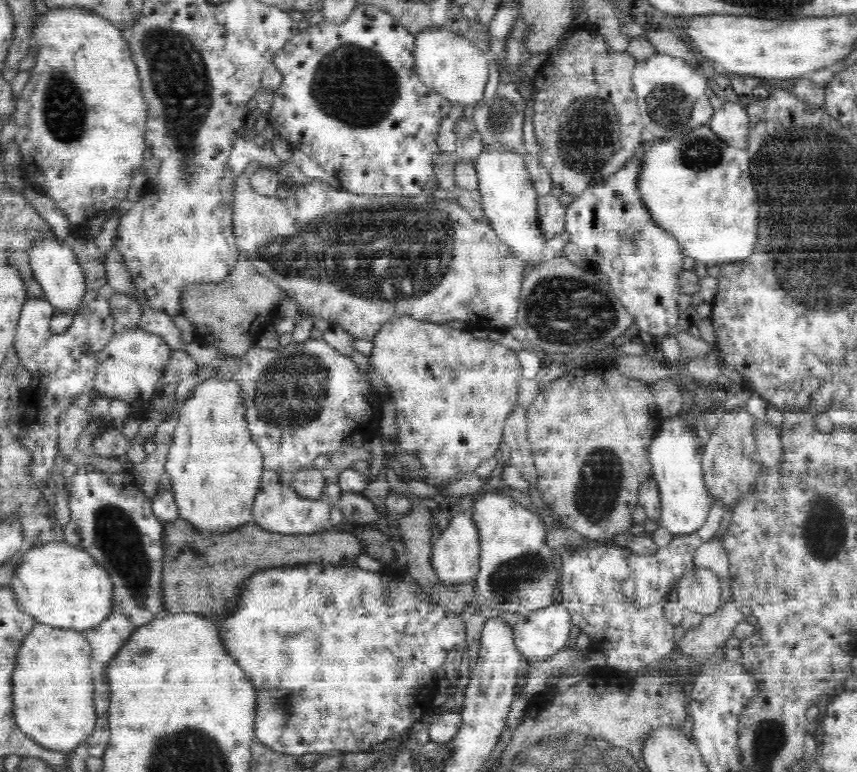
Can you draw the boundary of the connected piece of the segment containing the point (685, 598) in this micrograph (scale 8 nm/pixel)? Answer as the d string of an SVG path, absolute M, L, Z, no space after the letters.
M692 568L677 583L677 600L686 610L709 615L722 604L722 580L708 568Z

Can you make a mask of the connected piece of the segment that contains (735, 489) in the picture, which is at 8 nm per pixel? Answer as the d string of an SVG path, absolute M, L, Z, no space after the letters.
M732 405L732 410L724 410L719 414L717 429L710 434L708 442L702 446L701 467L707 492L709 496L712 496L712 494L721 496L723 501L728 504L728 508L731 508L731 505L740 498L740 494L746 492L752 486L752 482L756 480L758 461L755 459L756 450L754 446L754 433L752 433L752 418L753 416L748 413L746 406L735 408L735 405Z

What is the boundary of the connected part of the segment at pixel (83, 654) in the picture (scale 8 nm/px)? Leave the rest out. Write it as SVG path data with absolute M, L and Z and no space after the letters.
M38 623L33 631L24 640L23 647L18 651L18 670L14 672L14 715L16 715L16 721L18 727L28 734L28 736L38 741L42 747L50 748L54 751L74 751L77 747L87 744L90 736L94 733L96 728L97 716L94 707L92 692L94 688L93 680L90 678L90 661L92 660L92 651L90 650L89 640L86 638L84 631L72 629L72 628L58 628L50 626L49 624Z

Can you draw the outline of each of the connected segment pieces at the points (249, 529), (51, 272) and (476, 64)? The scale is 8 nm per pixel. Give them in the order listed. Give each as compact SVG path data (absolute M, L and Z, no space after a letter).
M185 520L163 524L163 544L165 545L165 563L163 570L163 595L165 613L200 612L212 620L226 619L240 606L241 596L247 580L268 569L313 565L326 563L331 565L355 566L356 558L367 553L367 544L358 535L349 530L329 529L316 531L309 535L286 535L268 532L253 523L235 528L226 535L212 536L198 533Z
M44 240L28 251L30 267L40 283L43 297L60 311L75 313L87 303L87 284L82 268L76 263L72 250L64 243Z
M442 29L422 31L417 36L417 47L415 50L415 64L417 74L430 89L435 90L453 105L468 106L475 105L482 100L484 88L488 84L490 74L490 56L471 44L467 36L451 33Z

